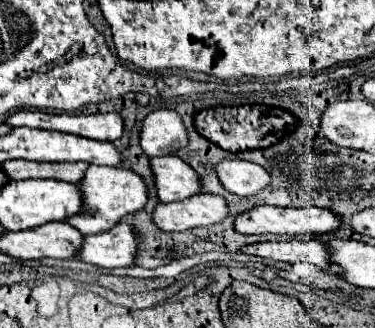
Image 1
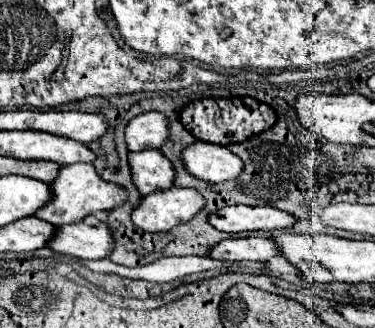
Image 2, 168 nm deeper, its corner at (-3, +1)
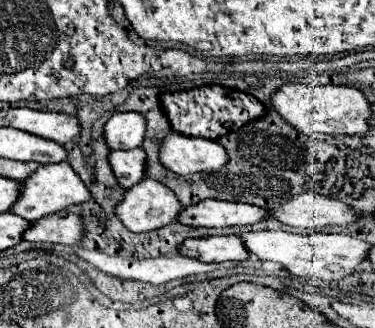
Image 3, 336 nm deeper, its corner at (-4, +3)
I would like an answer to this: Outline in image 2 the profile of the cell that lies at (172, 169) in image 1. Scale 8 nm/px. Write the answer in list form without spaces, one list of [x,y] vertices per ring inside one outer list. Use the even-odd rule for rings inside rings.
[[[159,150],[129,152],[129,168],[131,180],[143,196],[173,186],[173,166]]]

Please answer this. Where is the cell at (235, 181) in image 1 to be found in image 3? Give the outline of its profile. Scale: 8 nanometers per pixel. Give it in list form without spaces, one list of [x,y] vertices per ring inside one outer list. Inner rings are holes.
[[[170,134],[160,146],[160,162],[180,174],[192,176],[198,172],[218,172],[228,162],[228,152],[216,140]]]

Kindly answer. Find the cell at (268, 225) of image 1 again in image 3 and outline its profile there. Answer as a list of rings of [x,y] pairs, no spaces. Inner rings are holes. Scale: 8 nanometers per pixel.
[[[204,200],[188,206],[180,212],[178,222],[188,226],[206,228],[226,228],[226,226],[246,226],[268,218],[268,210],[252,204],[226,202],[226,200]]]

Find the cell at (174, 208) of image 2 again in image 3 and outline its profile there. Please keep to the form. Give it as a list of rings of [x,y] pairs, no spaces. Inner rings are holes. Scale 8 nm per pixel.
[[[146,178],[126,190],[124,202],[116,208],[116,216],[132,232],[150,232],[178,220],[180,210],[182,204],[168,186]]]

